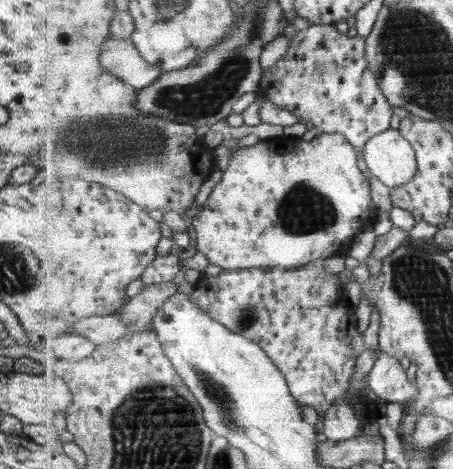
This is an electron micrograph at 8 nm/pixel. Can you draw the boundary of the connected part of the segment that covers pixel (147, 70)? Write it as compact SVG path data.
M110 35L102 50L102 65L138 91L151 86L162 75L157 65L147 62L133 40Z

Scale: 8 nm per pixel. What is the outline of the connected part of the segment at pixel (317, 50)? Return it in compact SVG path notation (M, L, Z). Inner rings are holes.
M310 24L306 29L295 31L291 36L291 44L289 45L287 53L278 60L274 65L272 65L271 70L267 72L269 76L272 76L272 80L267 88L266 98L267 100L282 106L283 108L290 110L293 114L296 114L300 119L306 120L308 125L315 128L318 132L323 133L341 133L347 140L358 150L361 150L363 146L367 144L377 134L381 134L386 130L391 128L391 118L393 118L393 105L390 100L386 97L386 94L381 88L378 78L376 77L375 71L371 68L370 62L366 57L366 37L355 36L352 40L347 37L347 34L341 34L335 25L321 25L321 24ZM327 70L333 70L329 82L327 82Z

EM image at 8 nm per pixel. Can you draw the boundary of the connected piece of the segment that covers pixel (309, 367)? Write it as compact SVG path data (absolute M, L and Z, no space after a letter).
M320 258L295 270L254 268L224 270L216 277L202 274L194 288L189 289L191 300L201 306L207 316L259 343L285 375L291 394L323 418L336 400L350 394L358 358L366 350L363 332L359 332L357 326L356 310L343 290L341 276L327 272L325 263L326 259Z

